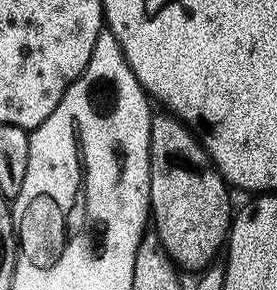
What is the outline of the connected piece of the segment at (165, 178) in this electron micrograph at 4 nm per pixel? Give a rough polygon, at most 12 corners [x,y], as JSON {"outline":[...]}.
{"outline":[[152,116],[150,223],[177,268],[217,262],[230,188],[192,128]]}

